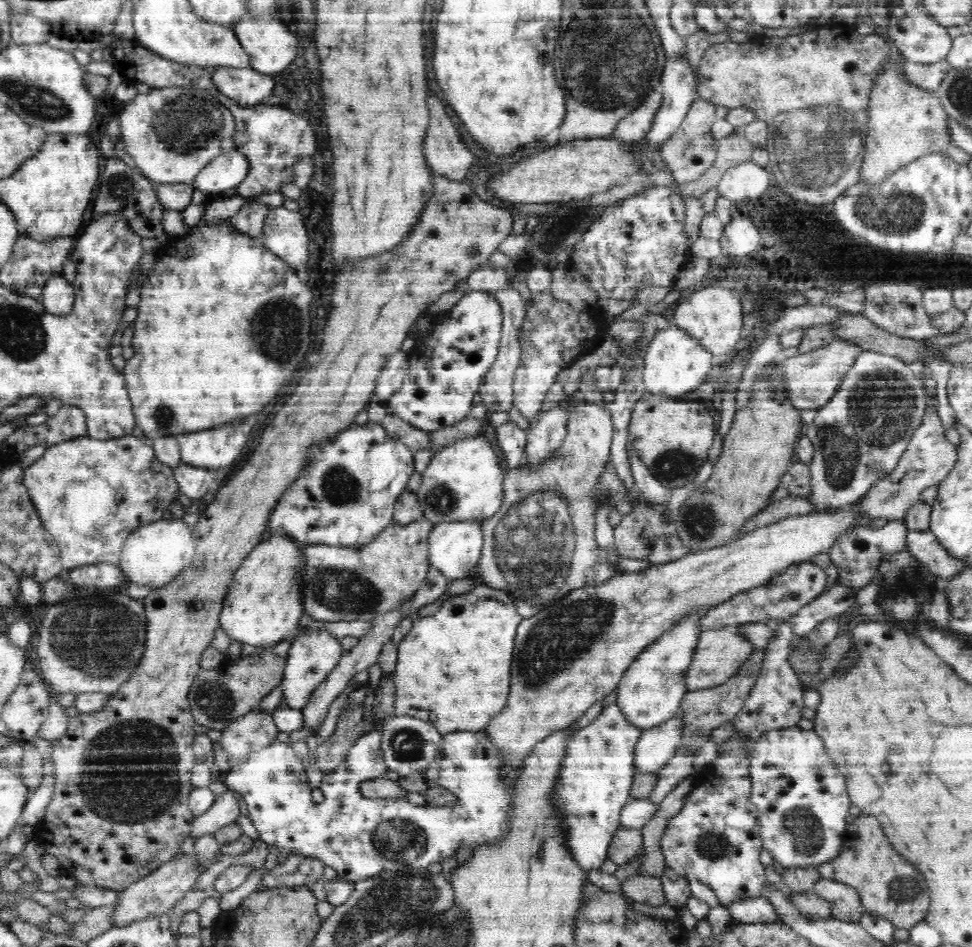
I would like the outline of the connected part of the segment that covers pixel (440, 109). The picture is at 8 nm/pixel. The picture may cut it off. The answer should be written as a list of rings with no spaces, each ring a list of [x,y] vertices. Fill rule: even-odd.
[[[429,90],[428,96],[426,96],[429,123],[423,140],[423,153],[427,166],[431,168],[432,172],[438,172],[438,175],[443,175],[448,180],[464,180],[466,174],[474,166],[474,154],[464,145],[461,135],[458,134],[458,128],[454,126],[452,118],[446,114],[446,108],[442,106],[442,100],[432,94],[432,91]]]

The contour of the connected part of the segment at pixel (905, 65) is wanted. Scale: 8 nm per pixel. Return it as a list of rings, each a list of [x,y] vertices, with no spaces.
[[[903,56],[901,68],[902,74],[905,74],[906,79],[912,82],[914,86],[936,91],[940,86],[940,80],[944,78],[944,74],[950,72],[950,68],[953,66],[946,59],[934,64],[916,64]]]

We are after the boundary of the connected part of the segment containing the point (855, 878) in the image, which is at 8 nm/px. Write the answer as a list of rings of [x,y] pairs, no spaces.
[[[860,814],[858,817],[851,817],[849,826],[843,838],[842,853],[833,862],[826,862],[825,865],[818,866],[821,878],[828,878],[836,882],[846,884],[858,891],[863,909],[866,913],[885,918],[890,921],[895,928],[910,930],[918,922],[925,920],[928,913],[931,898],[927,888],[924,888],[924,878],[914,870],[910,862],[906,862],[900,854],[892,854],[894,848],[886,840],[880,824],[876,818]]]

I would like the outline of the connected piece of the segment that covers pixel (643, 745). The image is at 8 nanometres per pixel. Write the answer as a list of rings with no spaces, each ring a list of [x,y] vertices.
[[[676,713],[666,722],[643,730],[634,750],[636,771],[657,772],[672,759],[685,736],[682,728],[684,728],[684,717]]]

